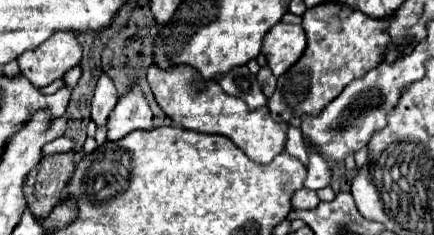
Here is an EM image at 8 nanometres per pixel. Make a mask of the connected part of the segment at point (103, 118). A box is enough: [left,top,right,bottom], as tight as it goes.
[92,74,118,126]

